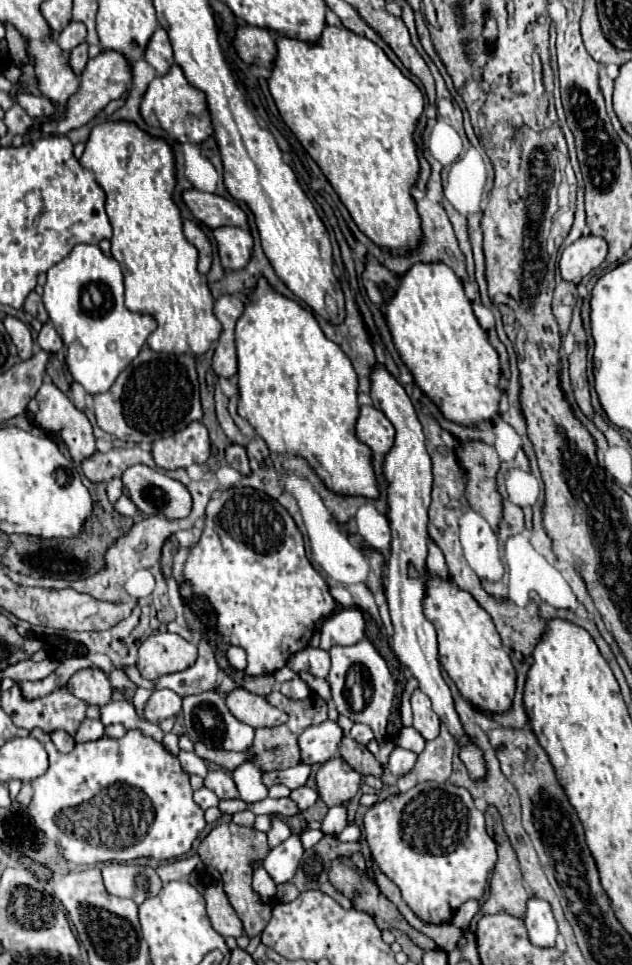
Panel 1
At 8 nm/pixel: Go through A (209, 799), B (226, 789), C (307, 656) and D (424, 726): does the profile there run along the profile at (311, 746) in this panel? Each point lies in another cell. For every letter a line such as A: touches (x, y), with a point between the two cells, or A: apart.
A: apart
B: apart
C: apart
D: apart

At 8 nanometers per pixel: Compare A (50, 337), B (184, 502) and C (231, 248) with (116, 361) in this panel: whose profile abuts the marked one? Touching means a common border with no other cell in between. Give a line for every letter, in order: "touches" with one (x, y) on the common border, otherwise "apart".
A: touches (58, 334)
B: apart
C: apart

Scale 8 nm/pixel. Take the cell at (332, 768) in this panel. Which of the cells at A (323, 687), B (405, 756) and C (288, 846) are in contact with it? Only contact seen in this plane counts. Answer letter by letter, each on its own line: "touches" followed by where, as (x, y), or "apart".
A: apart
B: apart
C: apart

